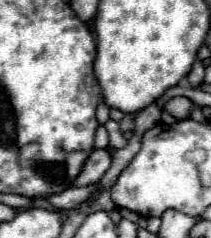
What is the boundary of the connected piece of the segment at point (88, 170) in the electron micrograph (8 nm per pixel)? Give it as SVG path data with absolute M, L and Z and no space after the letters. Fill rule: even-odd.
M93 150L89 160L85 162L81 174L77 176L75 180L75 186L87 186L87 184L93 184L97 182L111 166L111 152L109 150Z

